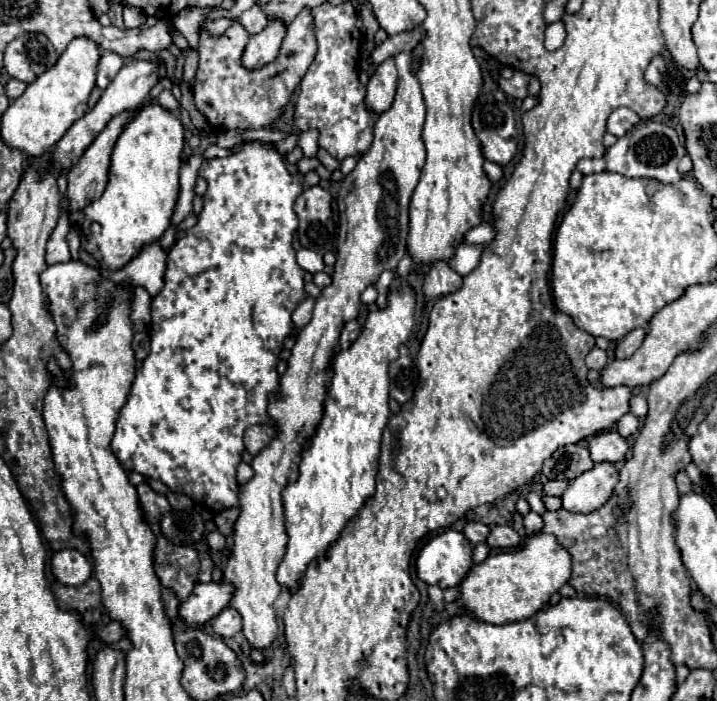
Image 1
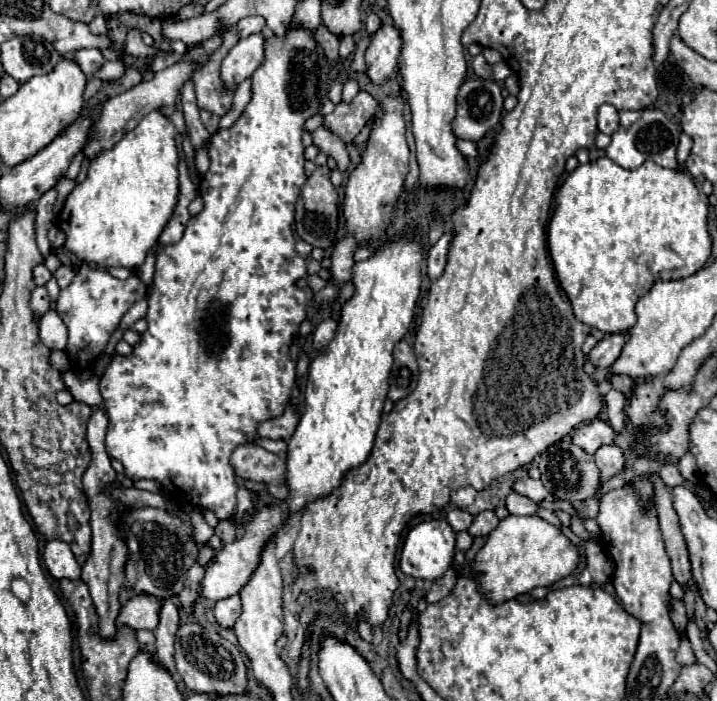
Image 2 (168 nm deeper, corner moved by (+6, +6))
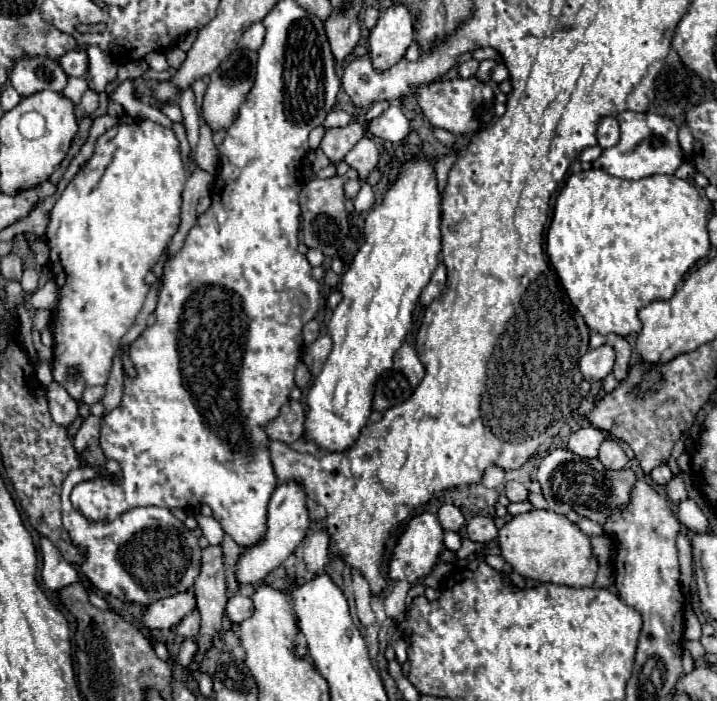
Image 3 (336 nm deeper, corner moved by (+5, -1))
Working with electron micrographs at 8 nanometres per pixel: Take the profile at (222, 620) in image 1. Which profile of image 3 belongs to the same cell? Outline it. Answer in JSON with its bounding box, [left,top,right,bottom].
[226,594,252,624]

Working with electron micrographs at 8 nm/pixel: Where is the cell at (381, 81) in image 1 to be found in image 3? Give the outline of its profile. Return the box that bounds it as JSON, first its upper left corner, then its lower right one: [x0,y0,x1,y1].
[370,4,414,72]

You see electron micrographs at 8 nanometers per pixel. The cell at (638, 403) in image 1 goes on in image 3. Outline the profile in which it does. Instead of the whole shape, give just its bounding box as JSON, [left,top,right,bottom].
[606,334,632,382]

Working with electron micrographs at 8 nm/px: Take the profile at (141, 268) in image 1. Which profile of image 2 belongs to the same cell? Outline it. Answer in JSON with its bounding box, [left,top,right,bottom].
[53,265,75,289]

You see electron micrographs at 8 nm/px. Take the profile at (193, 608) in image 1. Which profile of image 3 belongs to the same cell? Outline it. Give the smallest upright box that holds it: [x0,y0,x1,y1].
[236,482,310,586]

